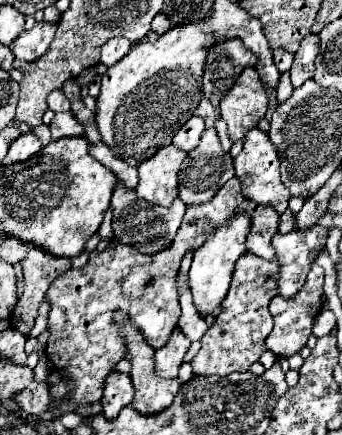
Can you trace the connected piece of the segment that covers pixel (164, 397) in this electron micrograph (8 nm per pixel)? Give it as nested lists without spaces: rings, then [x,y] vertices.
[[[114,312],[114,324],[118,326],[118,332],[124,336],[124,344],[126,344],[126,358],[132,362],[132,370],[130,370],[130,378],[132,378],[132,386],[136,390],[132,406],[134,410],[138,410],[140,414],[158,414],[164,408],[168,408],[174,400],[174,396],[180,390],[180,380],[166,380],[156,376],[156,368],[154,368],[154,348],[148,346],[148,342],[144,340],[144,336],[130,324],[130,318],[126,316],[126,312]]]

